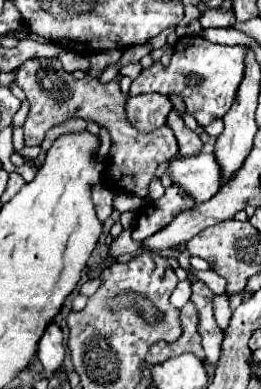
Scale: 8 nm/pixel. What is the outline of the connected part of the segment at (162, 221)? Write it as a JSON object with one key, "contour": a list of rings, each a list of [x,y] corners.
{"contour":[[[170,185],[158,201],[148,203],[148,213],[146,211],[138,213],[136,227],[132,231],[132,239],[142,241],[142,239],[154,235],[162,227],[166,227],[180,211],[190,209],[190,207],[194,207],[192,199],[180,187]]]}

